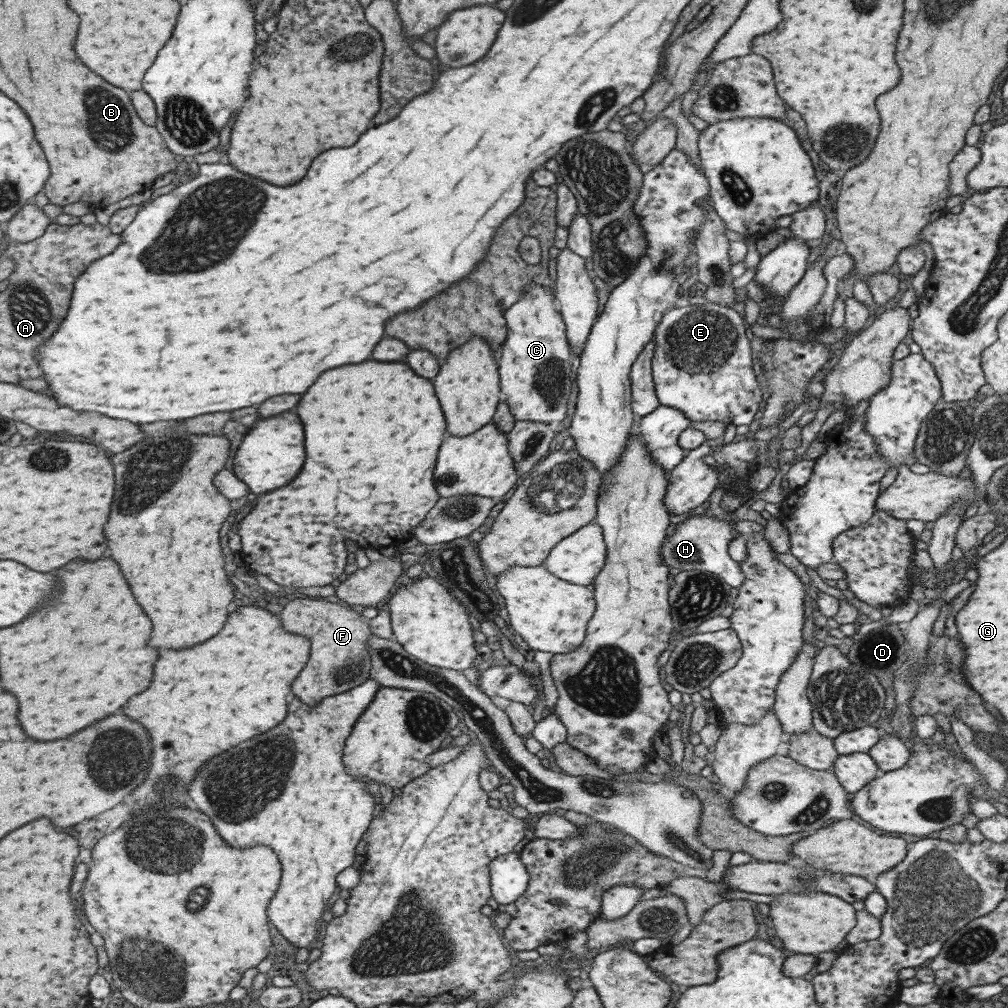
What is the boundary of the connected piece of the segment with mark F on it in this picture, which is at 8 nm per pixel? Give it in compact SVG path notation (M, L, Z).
M289 598L279 615L282 628L288 633L303 635L310 642L309 660L303 666L299 678L295 678L295 696L309 704L318 702L332 694L339 694L359 686L371 676L368 640L371 634L368 619L352 607L331 603L323 598Z

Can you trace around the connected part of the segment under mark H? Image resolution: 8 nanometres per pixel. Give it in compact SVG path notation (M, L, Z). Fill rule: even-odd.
M703 513L694 516L685 516L671 534L667 535L660 546L660 559L673 572L704 571L719 575L727 586L739 588L743 580L743 573L737 562L727 555L727 544L739 532L757 531L757 523L753 521L730 522L717 520L716 517L706 516Z

